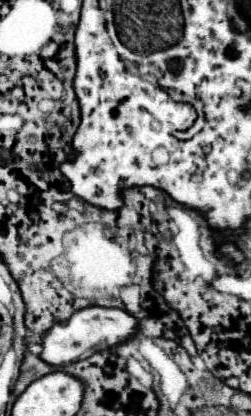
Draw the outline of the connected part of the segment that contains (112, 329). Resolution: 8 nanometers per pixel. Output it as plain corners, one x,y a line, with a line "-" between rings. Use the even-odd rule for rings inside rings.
100,306
82,308
82,310
74,312
72,318
54,324
46,332
44,342
42,342
40,358
44,362
48,362
48,364
54,364
54,366
72,364
72,362
90,358
94,352
108,350
108,348
114,348
114,346
126,342
128,338
132,338
138,332
138,328
140,328
138,318
134,318
126,310
120,310
120,308
100,308

